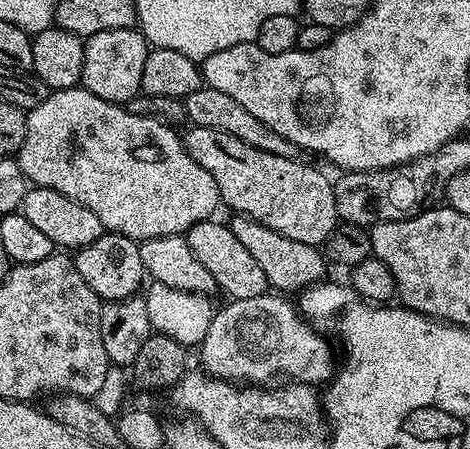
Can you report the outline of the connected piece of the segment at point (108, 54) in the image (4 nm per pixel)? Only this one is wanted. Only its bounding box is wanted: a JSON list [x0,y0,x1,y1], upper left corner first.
[80,27,150,105]

